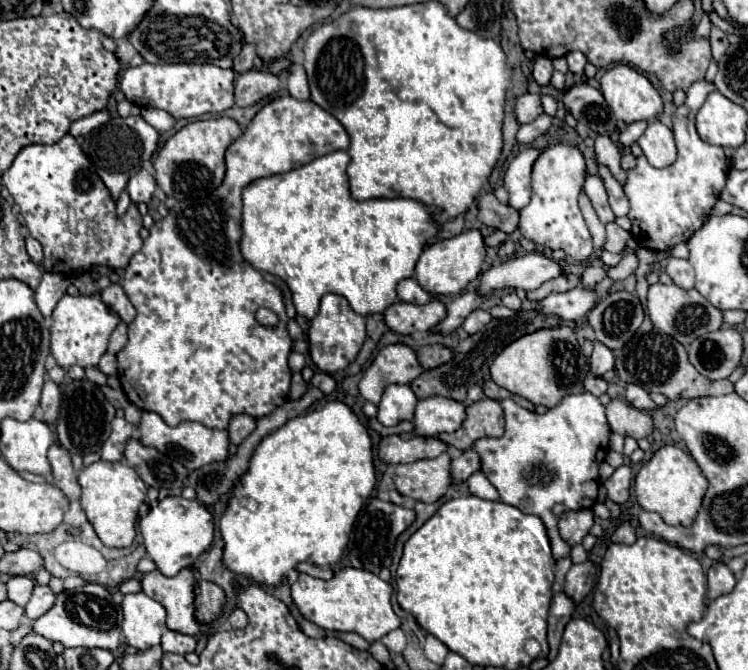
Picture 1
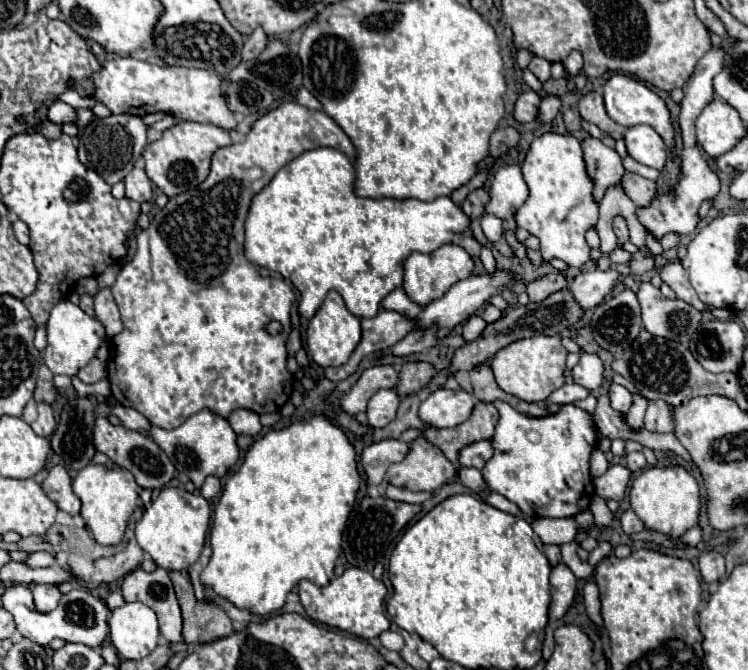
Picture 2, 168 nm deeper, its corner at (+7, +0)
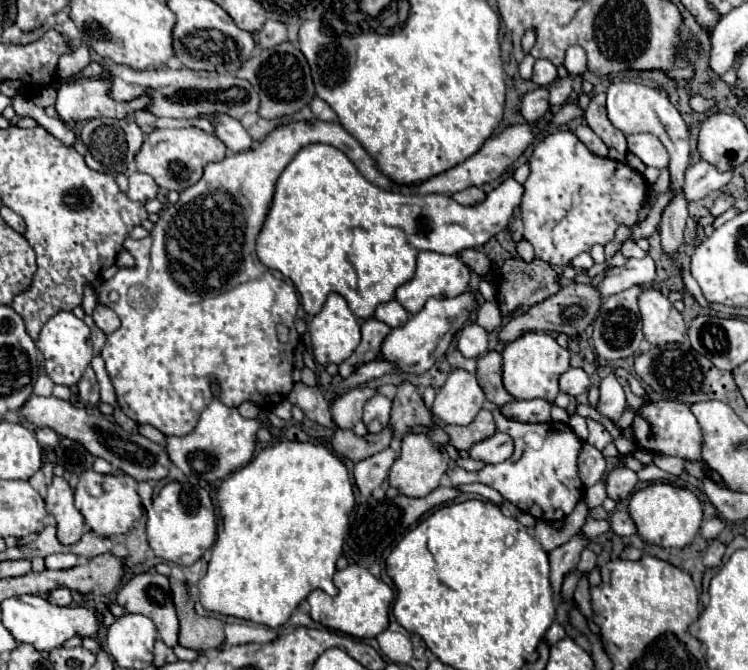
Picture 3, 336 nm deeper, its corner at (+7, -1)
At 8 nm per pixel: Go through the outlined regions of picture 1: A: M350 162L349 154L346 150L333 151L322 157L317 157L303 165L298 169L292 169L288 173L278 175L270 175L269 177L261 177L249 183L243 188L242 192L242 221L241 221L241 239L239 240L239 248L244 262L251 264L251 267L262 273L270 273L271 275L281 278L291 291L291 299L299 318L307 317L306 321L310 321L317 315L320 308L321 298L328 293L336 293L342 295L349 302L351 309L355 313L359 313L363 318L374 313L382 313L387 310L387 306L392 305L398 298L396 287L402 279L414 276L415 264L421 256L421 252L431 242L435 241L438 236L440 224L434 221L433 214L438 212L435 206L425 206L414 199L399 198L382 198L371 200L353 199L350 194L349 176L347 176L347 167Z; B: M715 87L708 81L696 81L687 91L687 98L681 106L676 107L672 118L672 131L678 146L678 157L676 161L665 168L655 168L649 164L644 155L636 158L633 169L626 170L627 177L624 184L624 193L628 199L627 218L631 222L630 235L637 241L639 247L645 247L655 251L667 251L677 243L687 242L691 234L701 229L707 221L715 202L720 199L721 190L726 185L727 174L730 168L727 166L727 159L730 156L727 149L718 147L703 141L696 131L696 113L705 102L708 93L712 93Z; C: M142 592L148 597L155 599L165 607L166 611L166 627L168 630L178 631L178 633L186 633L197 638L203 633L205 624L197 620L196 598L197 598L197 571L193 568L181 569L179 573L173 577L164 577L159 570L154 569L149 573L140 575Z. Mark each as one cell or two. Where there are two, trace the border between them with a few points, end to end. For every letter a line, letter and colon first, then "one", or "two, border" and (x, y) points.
A: one
B: one
C: one

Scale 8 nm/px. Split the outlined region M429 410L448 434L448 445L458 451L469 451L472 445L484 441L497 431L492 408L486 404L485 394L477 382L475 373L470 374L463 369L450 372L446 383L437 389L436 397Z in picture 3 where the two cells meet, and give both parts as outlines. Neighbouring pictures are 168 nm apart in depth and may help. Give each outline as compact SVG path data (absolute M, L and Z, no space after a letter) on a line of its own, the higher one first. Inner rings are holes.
M456 369L450 372L446 383L437 389L429 410L439 424L467 426L485 406L485 394L475 373Z
M485 406L480 409L474 421L467 426L442 425L449 437L448 445L458 451L469 451L472 445L494 435L497 431L492 408Z

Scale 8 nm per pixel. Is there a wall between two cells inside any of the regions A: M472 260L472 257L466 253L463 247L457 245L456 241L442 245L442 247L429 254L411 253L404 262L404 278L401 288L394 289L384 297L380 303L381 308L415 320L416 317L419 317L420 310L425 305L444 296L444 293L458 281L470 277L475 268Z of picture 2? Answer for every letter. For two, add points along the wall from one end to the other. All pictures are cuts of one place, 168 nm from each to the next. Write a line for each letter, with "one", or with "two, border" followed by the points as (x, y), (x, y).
A: two, border (402, 288), (403, 292), (411, 300), (422, 307)

